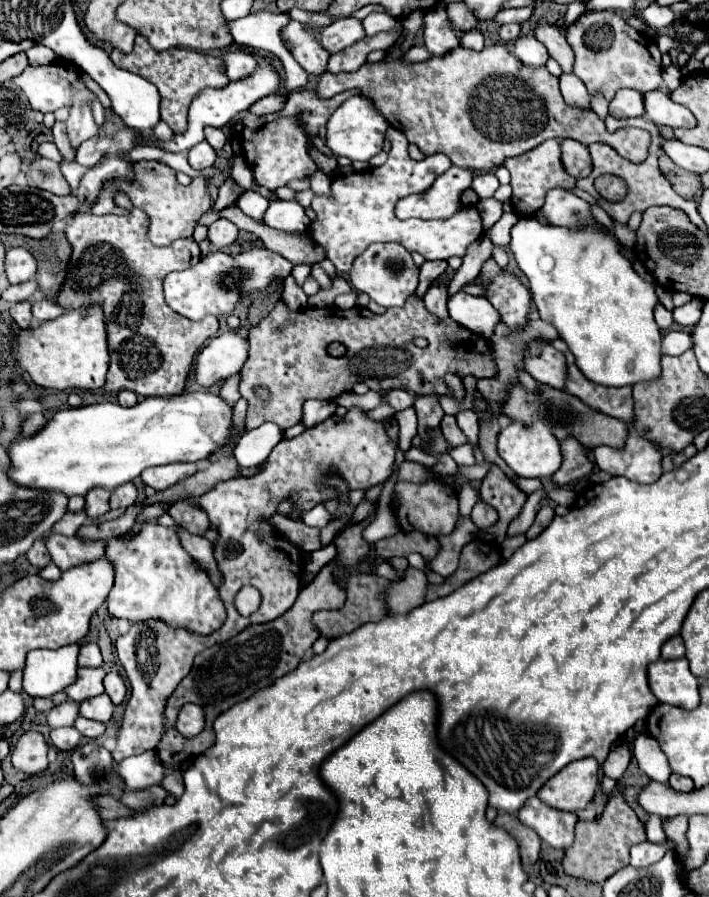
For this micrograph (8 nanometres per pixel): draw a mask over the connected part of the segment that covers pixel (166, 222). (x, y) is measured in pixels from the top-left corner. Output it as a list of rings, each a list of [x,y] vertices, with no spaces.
[[[135,161],[131,165],[133,169],[133,183],[127,183],[125,179],[113,179],[111,183],[103,185],[103,195],[99,195],[99,199],[93,203],[91,213],[95,215],[127,215],[127,209],[121,209],[113,203],[113,189],[119,187],[121,191],[125,191],[129,195],[129,199],[133,201],[133,207],[141,209],[147,213],[149,217],[149,227],[147,227],[147,237],[153,245],[169,245],[171,241],[179,239],[179,237],[191,237],[193,229],[199,221],[199,217],[209,209],[209,191],[205,187],[205,179],[203,177],[195,177],[191,181],[191,185],[183,187],[177,179],[175,179],[175,171],[169,165],[163,165],[159,161]]]

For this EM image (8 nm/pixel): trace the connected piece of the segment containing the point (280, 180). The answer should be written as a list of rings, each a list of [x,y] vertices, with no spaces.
[[[301,89],[301,91],[293,91],[289,95],[285,109],[279,113],[259,117],[259,115],[251,115],[249,111],[241,111],[241,123],[243,123],[241,153],[249,165],[255,181],[259,185],[275,191],[293,179],[311,177],[317,171],[317,165],[311,159],[307,147],[315,141],[319,127],[323,127],[327,123],[327,119],[331,117],[331,113],[351,95],[361,95],[361,93],[355,89],[349,89],[331,99],[323,99],[317,95],[315,89]]]

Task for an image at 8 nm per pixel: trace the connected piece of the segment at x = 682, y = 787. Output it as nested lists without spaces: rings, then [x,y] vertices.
[[[671,775],[669,779],[669,785],[675,789],[675,791],[693,791],[693,781],[689,777],[681,777],[681,775]]]

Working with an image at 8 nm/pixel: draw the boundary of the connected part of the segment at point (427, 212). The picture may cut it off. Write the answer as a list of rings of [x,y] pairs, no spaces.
[[[451,165],[427,191],[403,197],[395,207],[395,215],[399,219],[447,219],[461,209],[461,193],[471,187],[471,179],[471,169]]]

